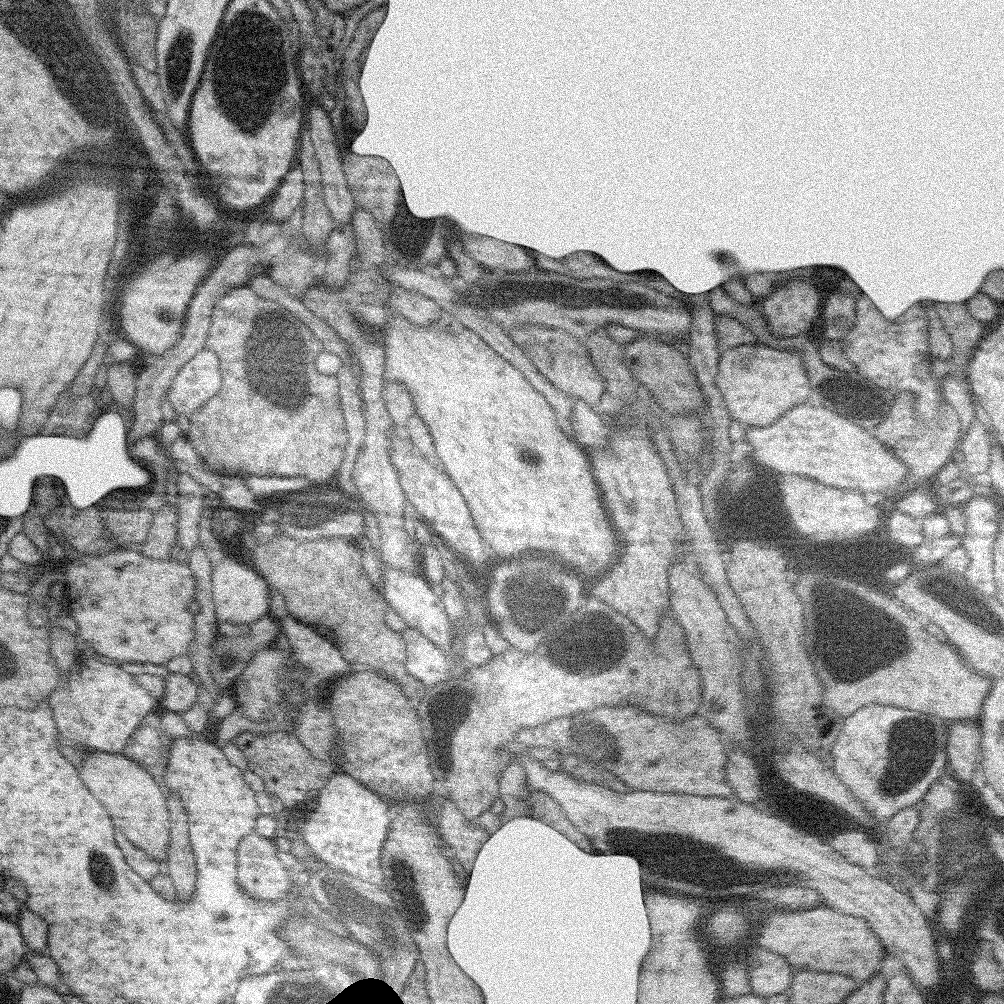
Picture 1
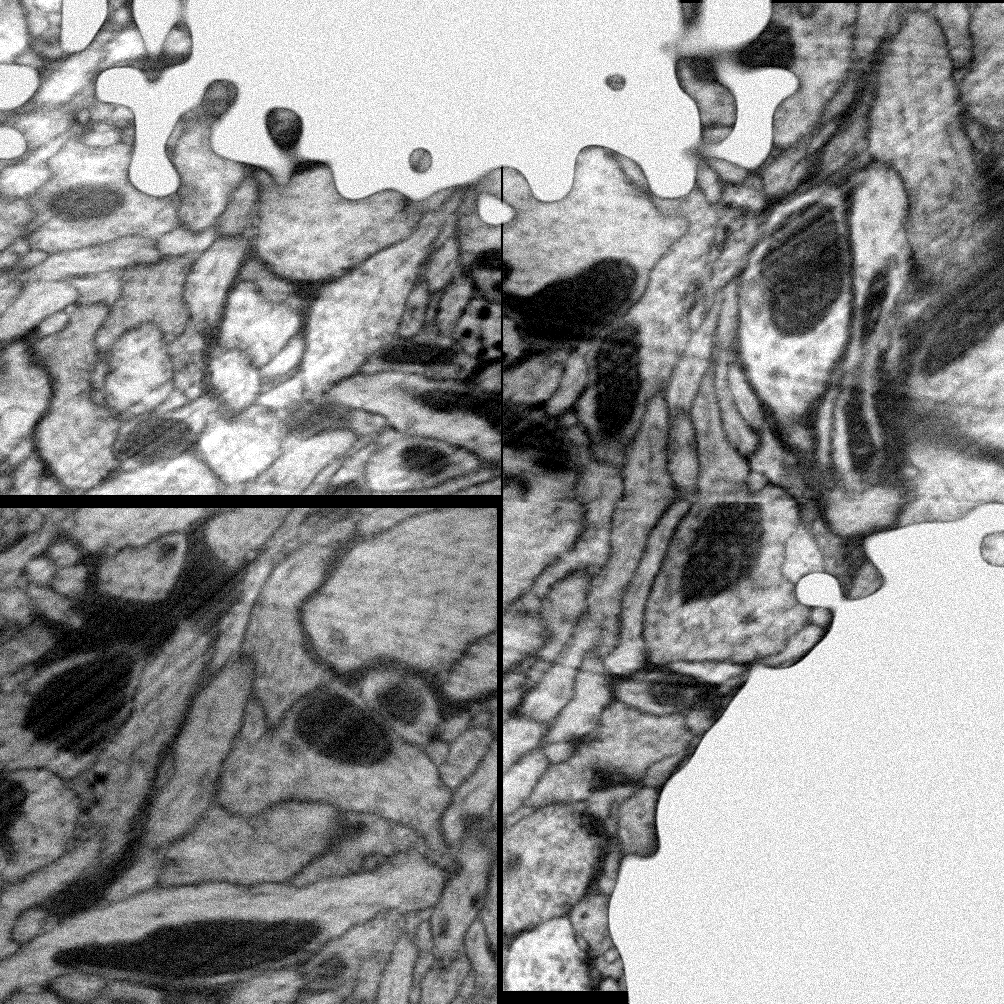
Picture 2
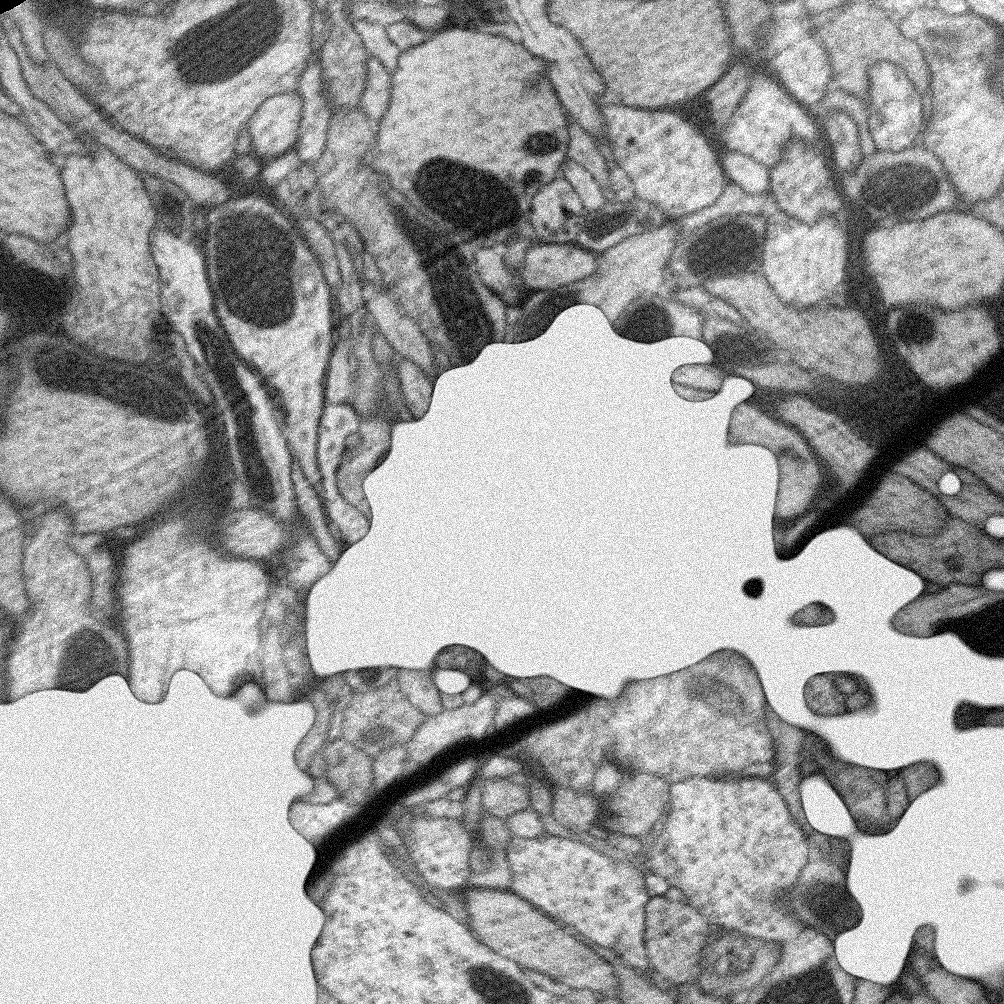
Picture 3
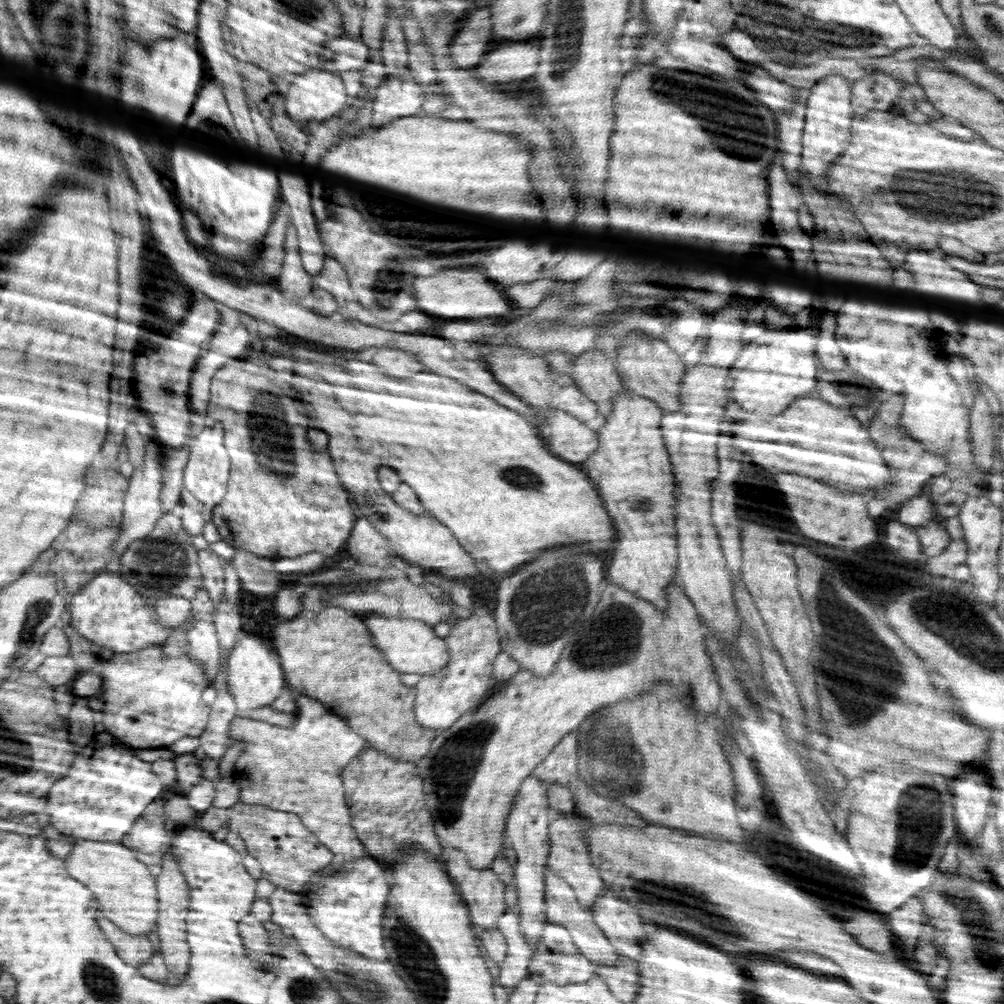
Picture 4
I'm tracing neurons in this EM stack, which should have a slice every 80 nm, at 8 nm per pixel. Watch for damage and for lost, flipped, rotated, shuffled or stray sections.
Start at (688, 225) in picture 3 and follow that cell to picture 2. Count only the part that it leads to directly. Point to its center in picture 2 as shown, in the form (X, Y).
(278, 397)

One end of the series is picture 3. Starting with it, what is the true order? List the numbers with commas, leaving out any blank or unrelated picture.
3, 2, 1, 4

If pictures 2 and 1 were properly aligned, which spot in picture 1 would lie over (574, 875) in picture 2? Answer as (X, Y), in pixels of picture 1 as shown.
(336, 733)

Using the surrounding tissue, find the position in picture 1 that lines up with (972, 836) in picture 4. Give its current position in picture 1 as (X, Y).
(961, 765)

